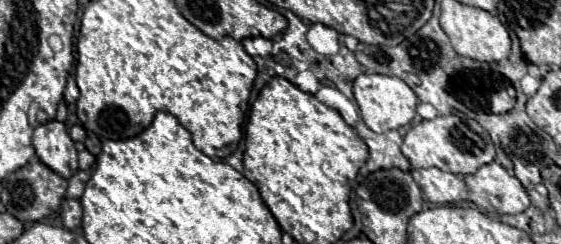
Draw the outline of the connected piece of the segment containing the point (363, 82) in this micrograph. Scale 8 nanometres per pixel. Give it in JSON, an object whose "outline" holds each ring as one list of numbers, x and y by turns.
{"outline":[[362,73,354,79,352,83,352,91,354,91,354,99,360,107,362,119,364,123,376,131,376,133,386,133,388,129,398,129,402,125,410,125,414,115,416,115,416,105,418,105,418,97,414,95,414,91,398,77,386,77,386,75,368,75]]}

